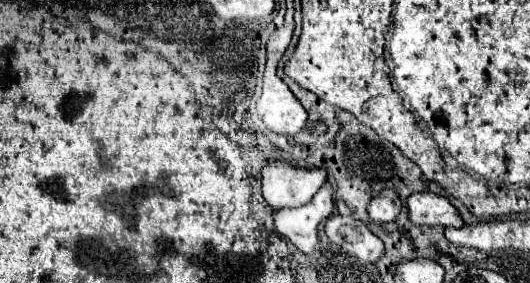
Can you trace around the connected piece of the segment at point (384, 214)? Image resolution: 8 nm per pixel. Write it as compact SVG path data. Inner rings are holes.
M380 191L380 195L374 195L368 203L368 215L372 221L384 225L398 217L402 209L402 201L396 195L396 191Z

